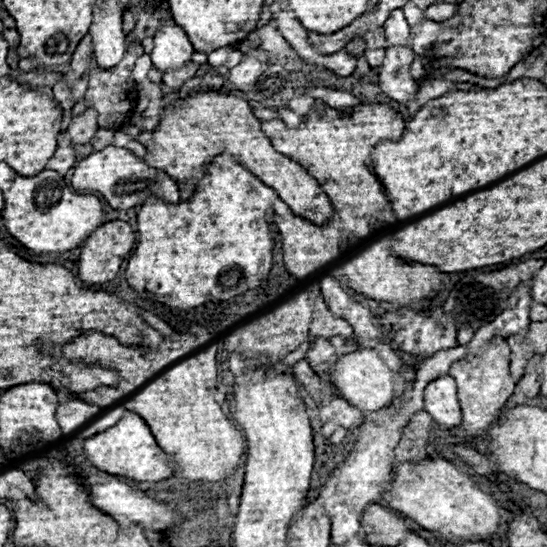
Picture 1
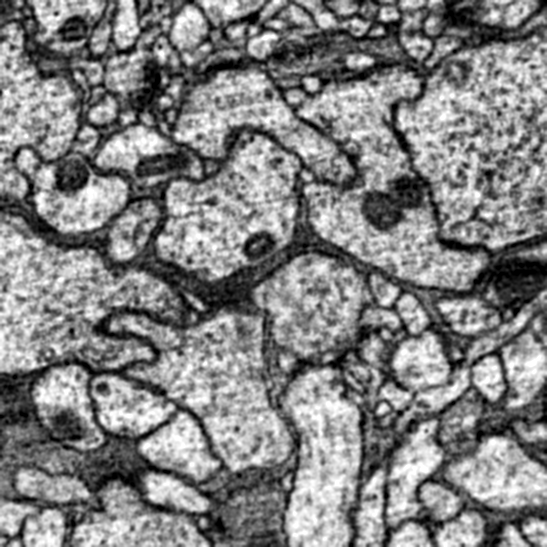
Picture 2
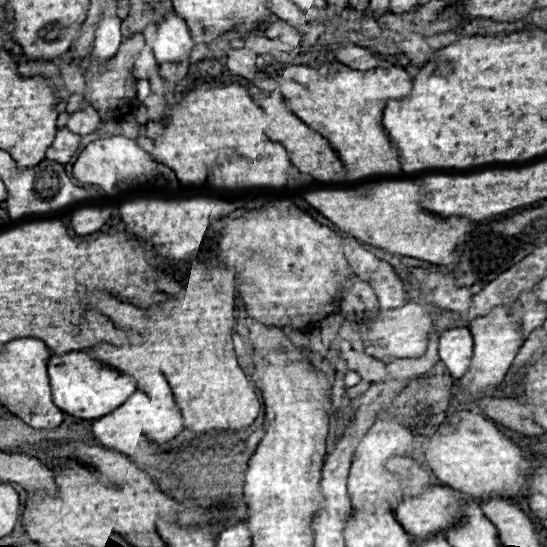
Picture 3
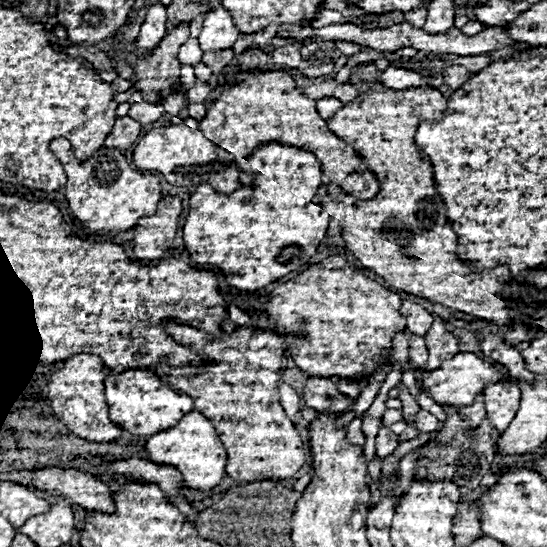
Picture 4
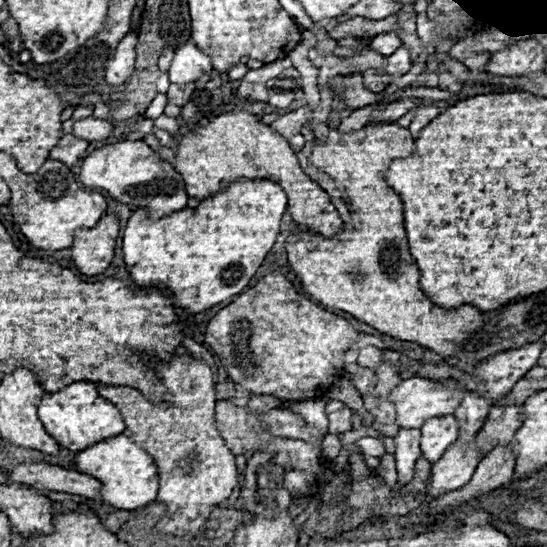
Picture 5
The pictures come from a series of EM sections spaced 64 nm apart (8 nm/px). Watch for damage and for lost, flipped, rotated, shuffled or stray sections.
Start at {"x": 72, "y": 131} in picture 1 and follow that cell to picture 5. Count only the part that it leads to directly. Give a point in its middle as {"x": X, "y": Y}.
{"x": 89, "y": 129}

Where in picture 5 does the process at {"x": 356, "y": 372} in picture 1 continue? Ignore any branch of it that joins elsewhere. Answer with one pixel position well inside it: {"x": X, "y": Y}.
{"x": 416, "y": 399}

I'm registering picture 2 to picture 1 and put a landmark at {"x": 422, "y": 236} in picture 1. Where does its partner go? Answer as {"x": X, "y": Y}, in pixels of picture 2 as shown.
{"x": 462, "y": 218}

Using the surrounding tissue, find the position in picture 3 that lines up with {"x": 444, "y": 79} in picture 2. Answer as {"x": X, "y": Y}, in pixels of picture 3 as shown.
{"x": 433, "y": 74}

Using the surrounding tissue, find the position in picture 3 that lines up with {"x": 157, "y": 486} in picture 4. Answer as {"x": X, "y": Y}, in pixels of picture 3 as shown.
{"x": 103, "y": 469}

